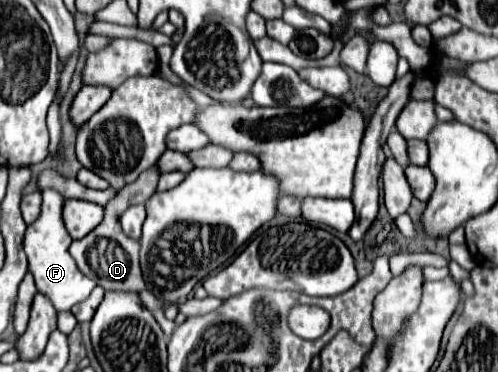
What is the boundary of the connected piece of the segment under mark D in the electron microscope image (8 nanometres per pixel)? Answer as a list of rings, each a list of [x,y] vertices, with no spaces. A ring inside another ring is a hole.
[[[151,167],[151,169],[143,171],[133,183],[119,189],[115,193],[115,197],[109,199],[109,203],[105,205],[103,221],[89,235],[85,235],[79,241],[73,241],[69,247],[69,253],[75,259],[81,273],[87,275],[89,279],[93,279],[105,291],[143,291],[145,289],[141,269],[139,269],[139,241],[127,239],[123,235],[121,225],[119,225],[119,217],[129,207],[129,201],[147,201],[155,193],[157,181],[159,181],[159,171],[157,171],[157,167]],[[101,239],[105,239],[109,243],[109,247],[103,251],[99,249]]]

